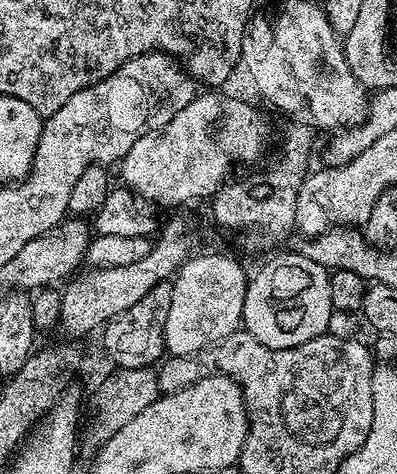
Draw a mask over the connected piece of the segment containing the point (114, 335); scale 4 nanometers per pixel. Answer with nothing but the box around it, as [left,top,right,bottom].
[104,281,172,369]

